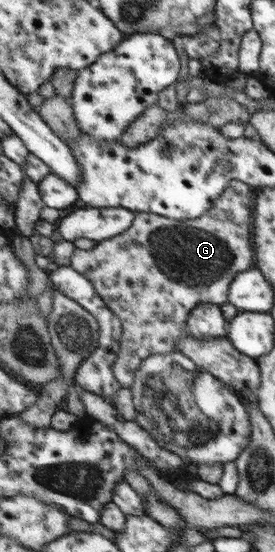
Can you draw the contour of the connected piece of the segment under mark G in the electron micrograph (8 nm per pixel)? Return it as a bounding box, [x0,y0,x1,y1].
[69,179,254,388]

